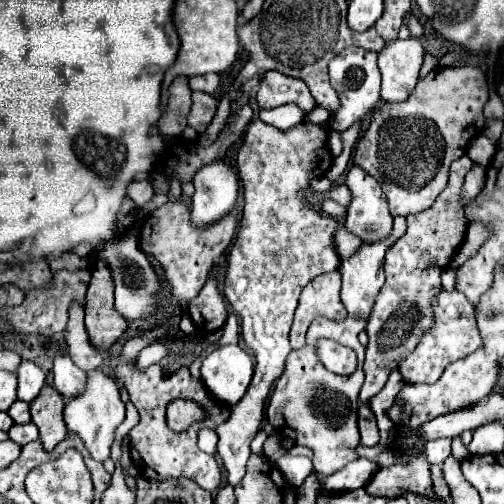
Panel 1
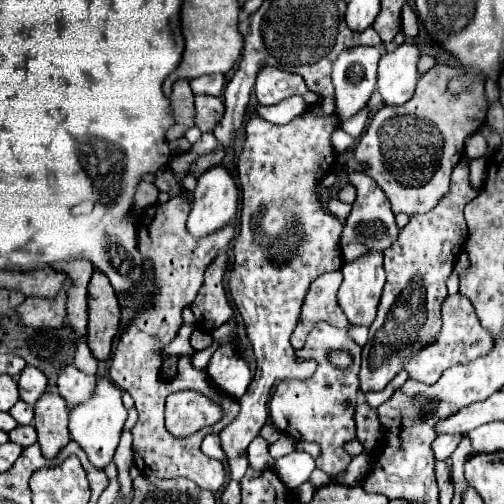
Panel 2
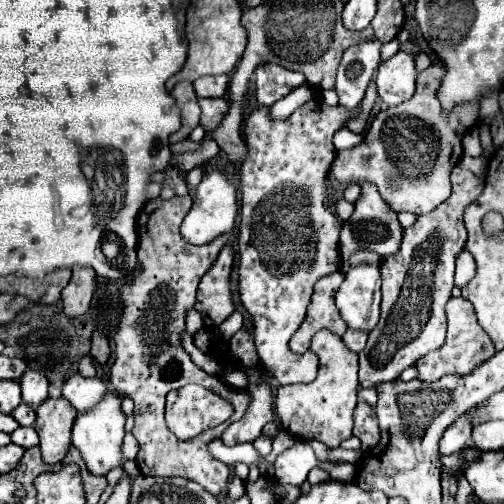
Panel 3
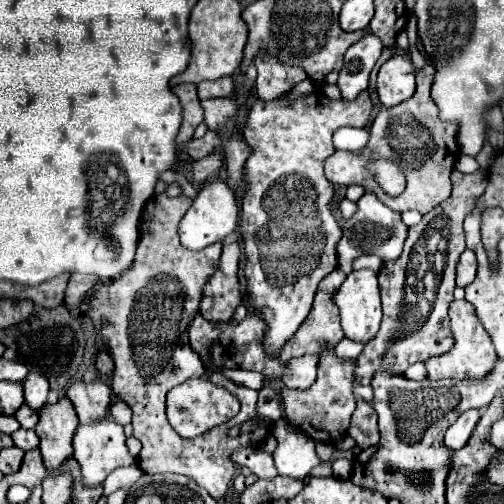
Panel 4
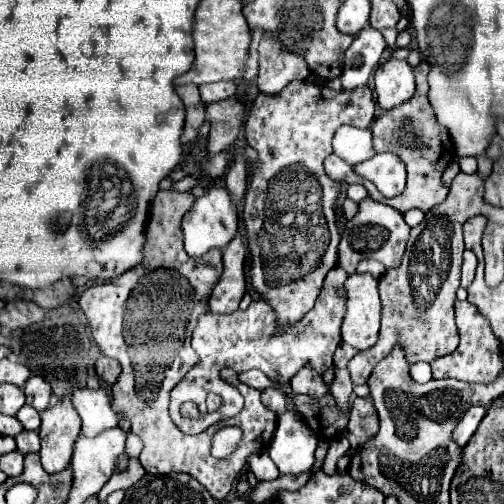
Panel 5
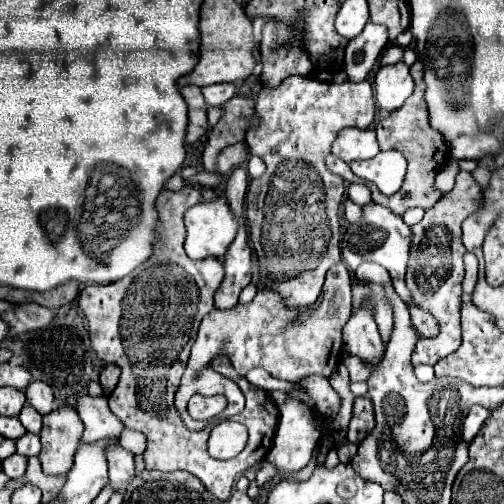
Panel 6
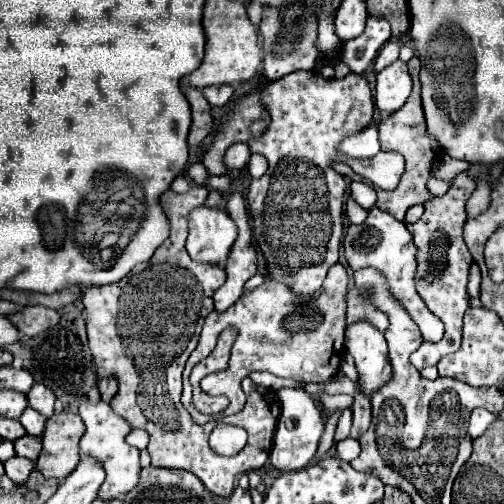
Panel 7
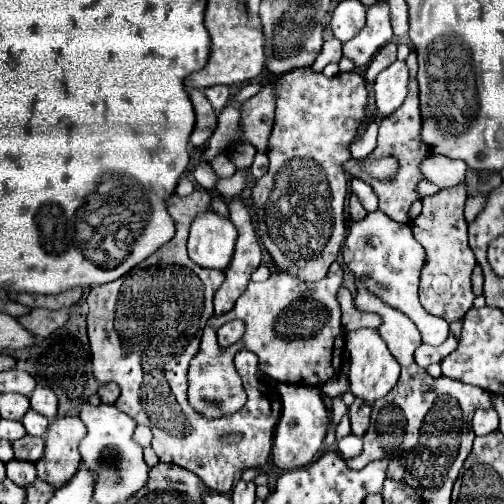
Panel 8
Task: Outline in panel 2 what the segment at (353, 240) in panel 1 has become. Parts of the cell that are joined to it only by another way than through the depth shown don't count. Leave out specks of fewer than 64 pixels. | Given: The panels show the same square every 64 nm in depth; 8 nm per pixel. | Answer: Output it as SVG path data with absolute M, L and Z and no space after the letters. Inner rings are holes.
M342 242L342 254L344 254L344 260L350 262L350 260L356 260L358 256L362 256L366 252L364 244L360 242Z

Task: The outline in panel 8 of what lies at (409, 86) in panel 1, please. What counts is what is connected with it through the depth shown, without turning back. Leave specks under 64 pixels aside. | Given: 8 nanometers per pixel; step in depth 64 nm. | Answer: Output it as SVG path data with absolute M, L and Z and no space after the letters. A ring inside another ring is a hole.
M396 60L392 66L382 70L374 84L376 108L382 116L396 112L408 96L408 68L404 62Z

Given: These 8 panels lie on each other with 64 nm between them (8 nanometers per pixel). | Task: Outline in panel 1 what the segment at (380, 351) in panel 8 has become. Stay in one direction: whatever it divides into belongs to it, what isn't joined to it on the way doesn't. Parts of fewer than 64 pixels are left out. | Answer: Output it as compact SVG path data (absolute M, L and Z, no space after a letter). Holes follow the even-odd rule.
M403 216L394 217L393 223L392 234L386 240L376 242L376 244L362 244L354 256L340 262L340 268L338 268L340 274L342 274L342 292L340 292L340 296L342 296L342 302L344 302L350 316L358 316L358 318L368 318L370 316L374 298L376 298L378 290L384 284L384 270L382 270L384 254L405 233L407 228L406 218Z

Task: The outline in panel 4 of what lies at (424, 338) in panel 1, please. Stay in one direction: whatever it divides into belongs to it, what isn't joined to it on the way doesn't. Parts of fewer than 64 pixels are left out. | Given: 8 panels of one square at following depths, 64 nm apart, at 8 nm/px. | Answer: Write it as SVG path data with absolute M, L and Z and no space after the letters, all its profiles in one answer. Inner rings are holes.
M454 300L450 304L450 328L452 328L452 340L454 340L452 348L448 352L444 352L440 356L432 356L424 362L428 380L442 380L442 378L468 380L468 378L486 376L496 362L496 350L492 348L492 340L486 334L484 326L480 326L480 320L470 302Z

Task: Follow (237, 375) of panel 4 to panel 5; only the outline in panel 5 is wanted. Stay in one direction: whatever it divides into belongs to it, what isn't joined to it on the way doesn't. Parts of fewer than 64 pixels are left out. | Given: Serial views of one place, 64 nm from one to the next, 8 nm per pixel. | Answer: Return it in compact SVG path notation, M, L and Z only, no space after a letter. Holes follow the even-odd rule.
M257 369L241 373L238 375L238 378L242 383L260 391L272 387L275 384L275 382L269 379L262 371Z

